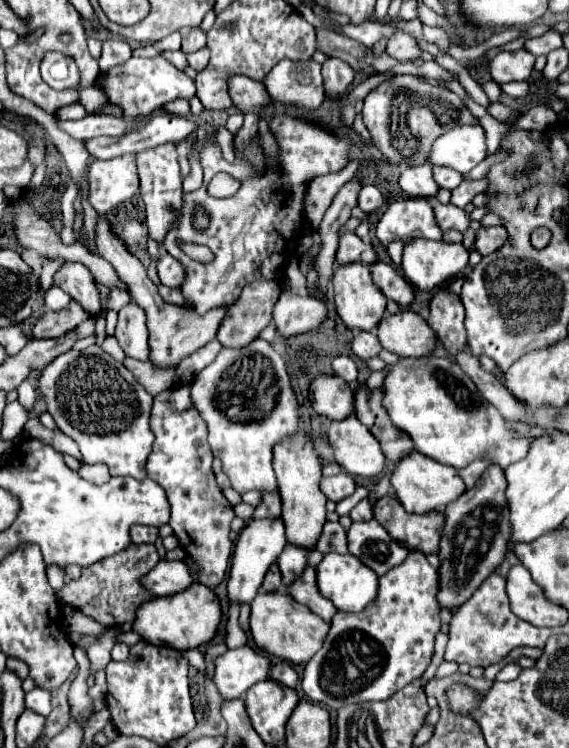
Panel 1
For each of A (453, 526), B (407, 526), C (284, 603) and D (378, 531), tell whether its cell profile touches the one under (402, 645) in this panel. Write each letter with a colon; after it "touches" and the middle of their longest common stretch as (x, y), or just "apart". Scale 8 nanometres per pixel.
A: touches (438, 590)
B: touches (419, 552)
C: touches (320, 648)
D: touches (395, 566)

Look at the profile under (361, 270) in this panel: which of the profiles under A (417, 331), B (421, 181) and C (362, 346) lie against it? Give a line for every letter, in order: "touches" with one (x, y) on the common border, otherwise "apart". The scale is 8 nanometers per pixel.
A: touches (379, 323)
B: apart
C: touches (364, 330)

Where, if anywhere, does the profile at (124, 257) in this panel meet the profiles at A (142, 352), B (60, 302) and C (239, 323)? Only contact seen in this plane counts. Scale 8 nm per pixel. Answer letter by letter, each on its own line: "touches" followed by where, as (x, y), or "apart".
A: touches (146, 325)
B: apart
C: touches (220, 322)

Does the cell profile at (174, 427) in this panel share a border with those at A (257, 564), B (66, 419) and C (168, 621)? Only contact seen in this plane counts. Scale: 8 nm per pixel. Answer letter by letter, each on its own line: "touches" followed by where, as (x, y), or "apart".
A: touches (231, 553)
B: touches (153, 434)
C: touches (204, 584)

